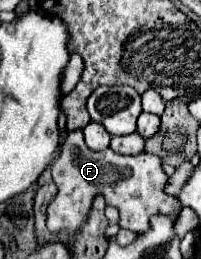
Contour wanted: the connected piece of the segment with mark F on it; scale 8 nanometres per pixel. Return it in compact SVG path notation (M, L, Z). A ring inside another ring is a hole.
M80 129L70 131L64 143L60 145L58 157L54 159L52 179L58 187L56 199L48 205L48 229L58 233L66 229L74 235L84 223L90 211L92 199L100 193L108 205L120 211L120 229L130 229L134 233L144 233L150 229L150 217L156 213L178 217L180 205L176 197L162 193L168 177L162 171L162 161L156 155L140 153L140 155L118 155L110 149L92 151L84 143L84 135Z

